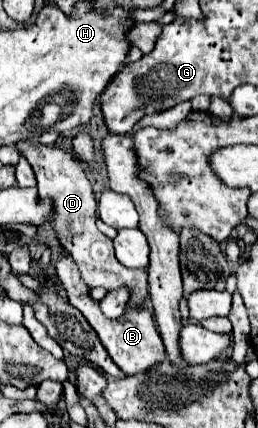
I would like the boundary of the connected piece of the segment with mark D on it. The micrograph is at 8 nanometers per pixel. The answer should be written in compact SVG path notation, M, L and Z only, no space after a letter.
M21 141L17 143L17 149L21 155L29 161L29 165L35 171L37 177L37 191L41 199L51 201L51 215L49 223L61 243L61 247L71 255L71 259L77 263L81 279L93 289L103 287L107 291L115 291L119 287L129 289L131 297L127 303L127 309L135 309L143 305L149 297L149 285L147 285L147 271L145 269L129 269L121 265L113 253L113 241L105 237L95 221L97 221L97 199L91 189L89 179L85 177L79 161L73 153L55 149L55 147L43 147L37 143Z

